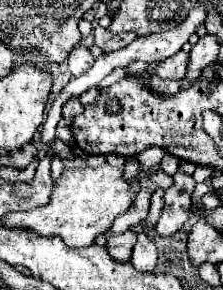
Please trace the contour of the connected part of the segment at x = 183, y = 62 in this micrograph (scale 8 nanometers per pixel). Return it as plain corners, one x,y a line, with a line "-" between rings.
185,51
175,53
173,57
167,57
165,61
161,61
161,65
157,67
157,75
163,79
183,79
187,73
187,63
189,63
189,55

